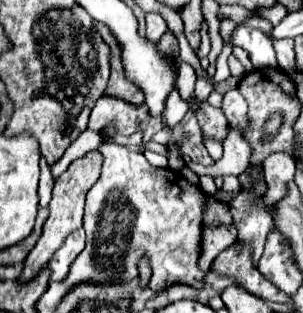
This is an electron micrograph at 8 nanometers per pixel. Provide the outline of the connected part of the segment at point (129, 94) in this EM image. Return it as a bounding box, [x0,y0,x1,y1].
[102,28,144,106]

